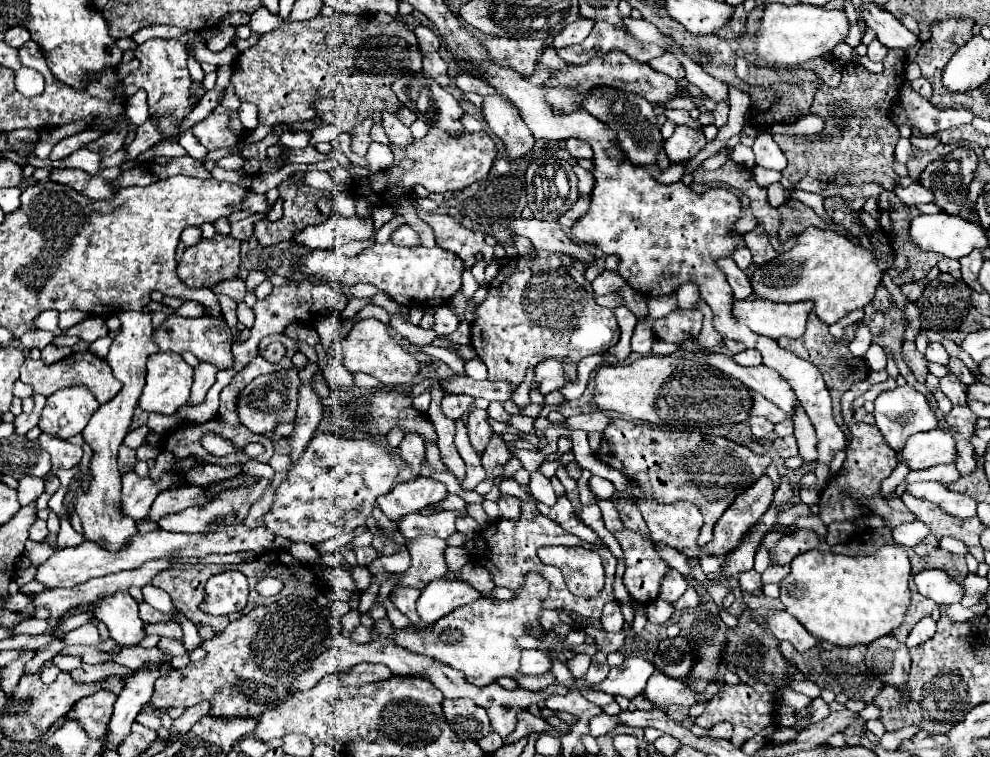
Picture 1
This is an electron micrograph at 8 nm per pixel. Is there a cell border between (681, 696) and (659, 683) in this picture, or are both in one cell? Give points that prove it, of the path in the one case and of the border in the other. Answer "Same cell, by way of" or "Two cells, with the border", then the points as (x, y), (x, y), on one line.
Same cell, by way of (670, 691)

